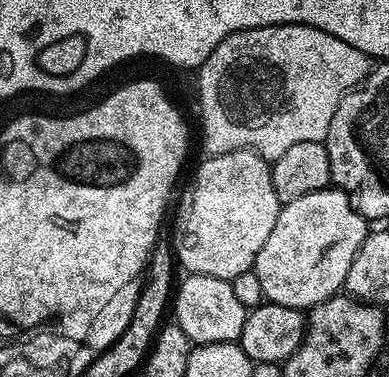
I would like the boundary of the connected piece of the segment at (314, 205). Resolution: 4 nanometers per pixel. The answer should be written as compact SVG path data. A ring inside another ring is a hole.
M335 186L302 194L302 198L283 205L254 265L265 301L306 310L339 293L344 288L350 262L354 262L354 254L369 231L369 221L352 205L352 199Z

